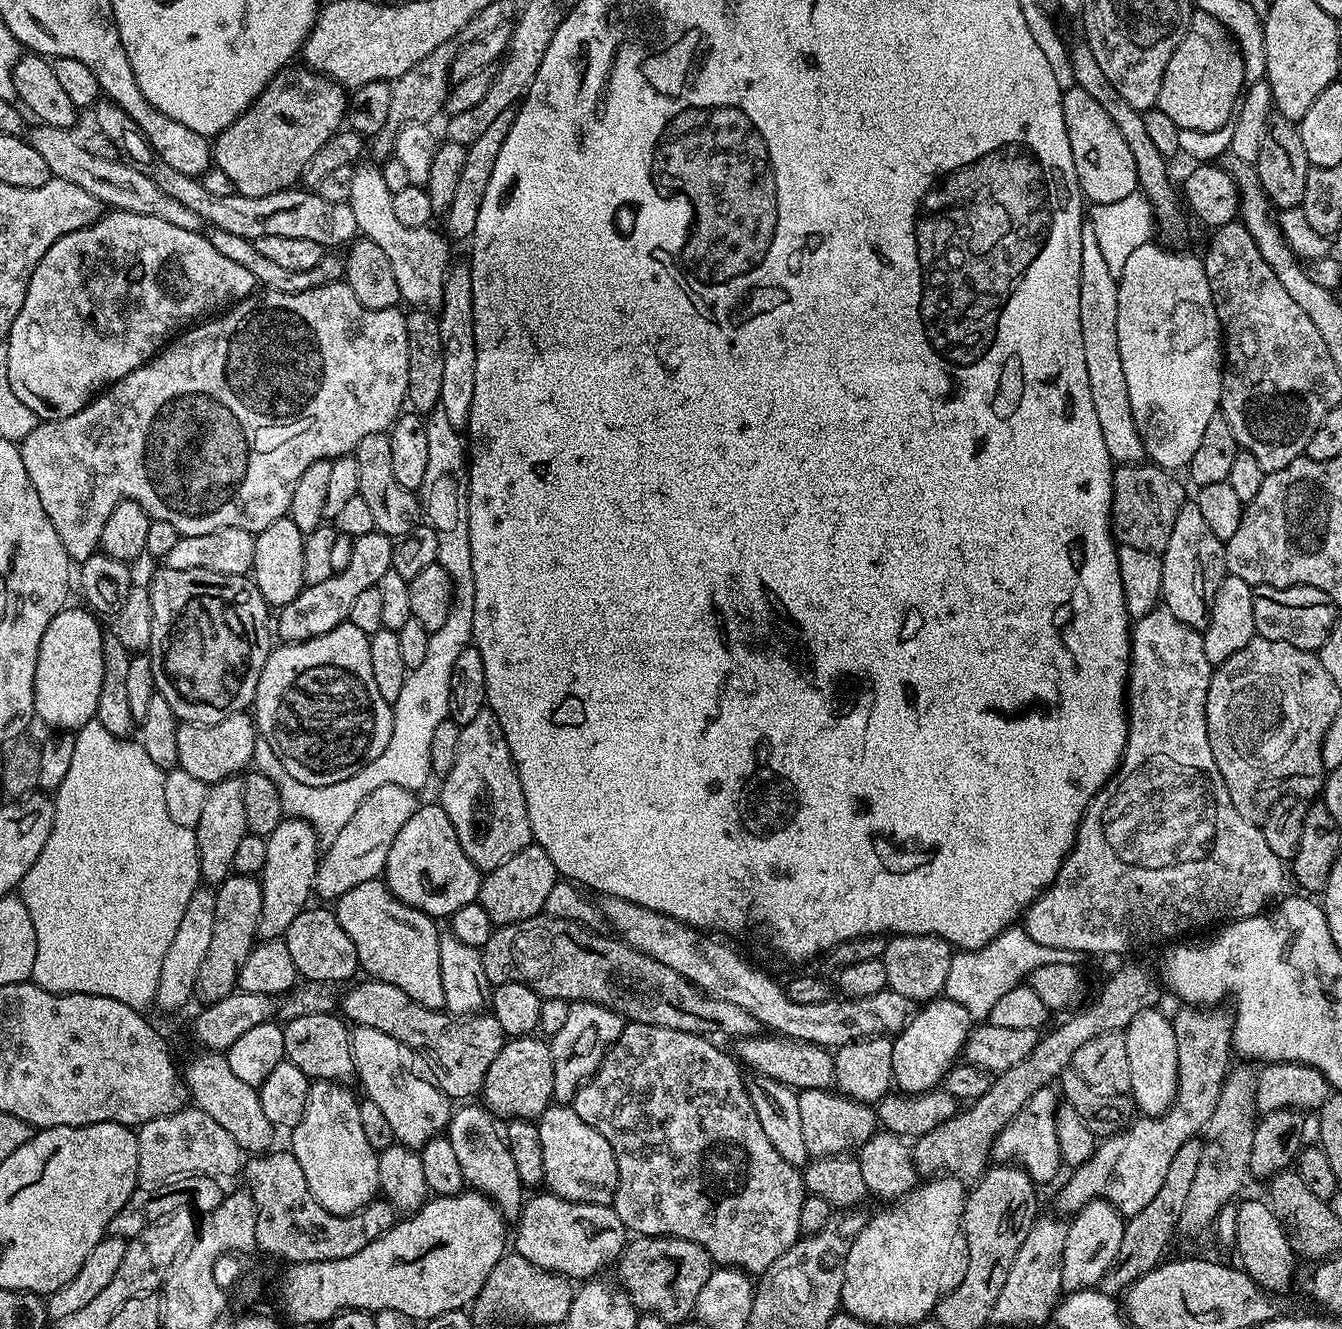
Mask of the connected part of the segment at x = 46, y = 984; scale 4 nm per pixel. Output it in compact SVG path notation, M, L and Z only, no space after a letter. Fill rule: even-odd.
M94 718L88 720L80 728L75 729L74 755L70 762L70 771L62 778L62 786L54 793L54 826L50 826L50 838L46 838L46 846L42 846L42 854L34 858L34 866L26 870L18 889L20 901L30 910L30 922L34 922L34 934L38 942L38 954L34 954L34 970L32 980L39 988L47 988L50 992L81 992L94 994L102 998L114 998L114 1002L122 1002L135 1012L151 1009L156 1002L158 990L158 974L162 974L162 957L170 947L170 941L182 922L182 914L186 910L186 902L201 887L200 859L196 845L195 831L186 826L178 826L166 810L166 801L162 794L162 782L165 769L154 766L150 762L150 754L139 742L132 738L121 738L110 734L102 722Z

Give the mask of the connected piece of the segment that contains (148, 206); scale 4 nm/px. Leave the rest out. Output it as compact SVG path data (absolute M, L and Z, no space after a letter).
M37 123L36 129L30 132L30 142L38 154L50 166L53 177L57 180L74 182L74 186L82 186L86 194L94 194L101 204L112 210L133 212L150 218L162 218L162 222L170 222L170 226L179 226L181 230L200 232L202 221L194 210L184 206L170 194L165 194L155 182L150 182L146 174L142 174L133 164L129 164L119 158L94 158L90 150L86 150L83 139L75 136L68 128L59 128L49 124Z

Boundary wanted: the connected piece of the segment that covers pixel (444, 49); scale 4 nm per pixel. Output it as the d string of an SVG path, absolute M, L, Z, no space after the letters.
M447 40L438 50L430 50L422 62L410 66L406 74L402 74L394 81L391 81L392 93L390 94L390 118L386 118L386 126L371 141L371 159L376 162L383 162L393 155L396 146L396 136L400 129L406 124L428 124L436 115L444 112L444 103L450 89L450 73L452 63L458 51L456 40Z

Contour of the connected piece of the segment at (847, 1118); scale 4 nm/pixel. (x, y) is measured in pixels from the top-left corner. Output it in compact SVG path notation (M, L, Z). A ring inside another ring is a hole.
M802 1090L798 1093L802 1135L809 1157L843 1156L855 1153L878 1131L876 1110L861 1100L851 1100L835 1090Z

